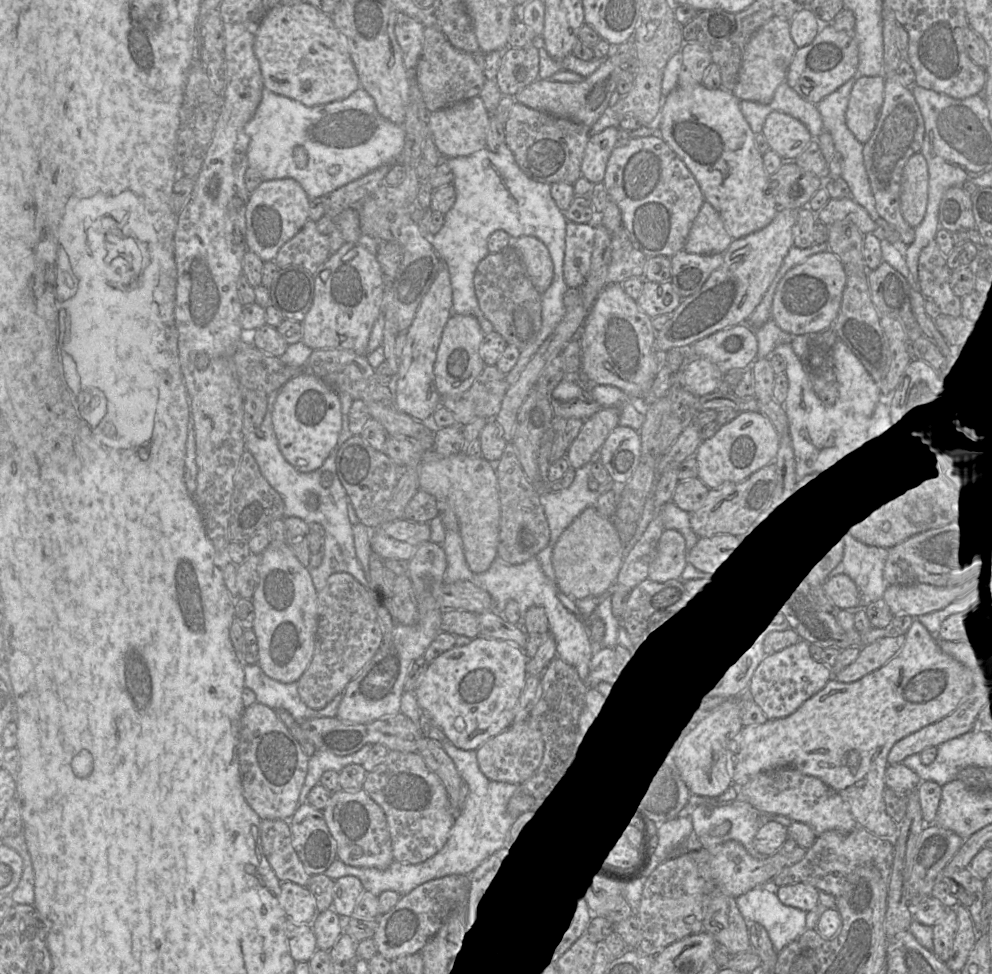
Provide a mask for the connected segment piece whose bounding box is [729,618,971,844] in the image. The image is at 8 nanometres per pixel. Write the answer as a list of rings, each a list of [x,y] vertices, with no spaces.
[[[914,618],[900,651],[879,669],[851,683],[831,677],[820,691],[790,715],[742,726],[735,736],[729,776],[732,783],[740,787],[756,774],[778,768],[794,768],[805,775],[815,776],[834,789],[849,805],[858,826],[894,844],[898,824],[887,814],[883,799],[887,787],[884,777],[888,754],[900,739],[953,712],[970,687],[971,670],[968,665],[945,654],[936,638],[918,618]]]

